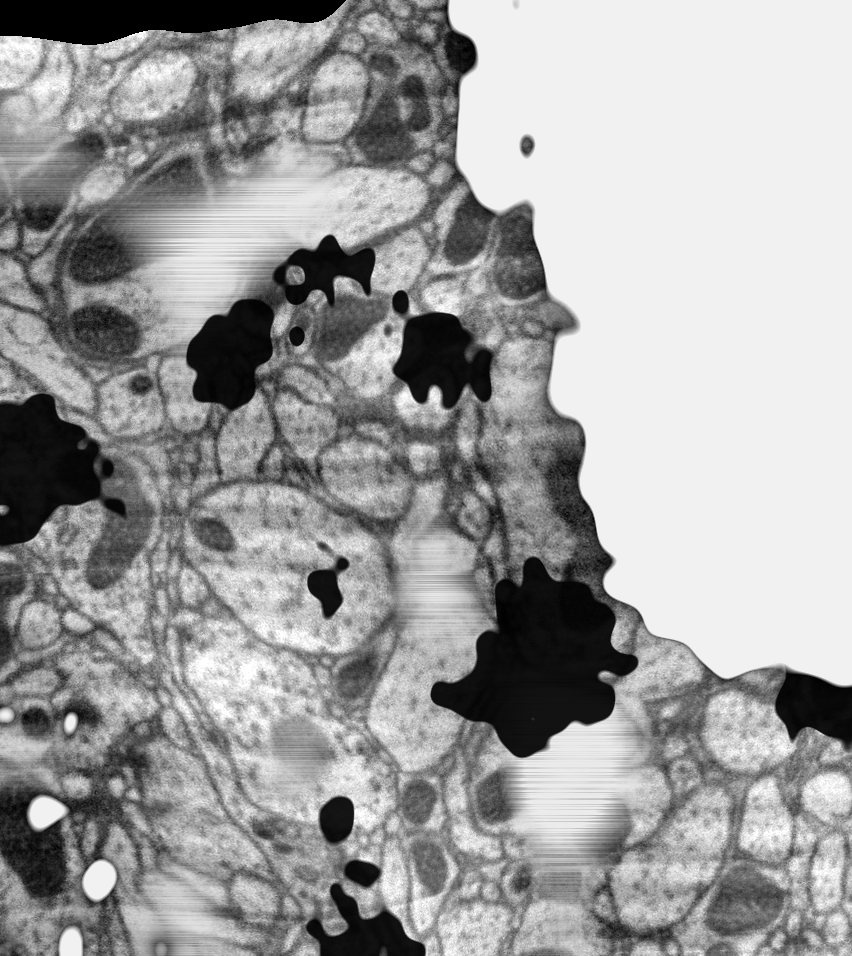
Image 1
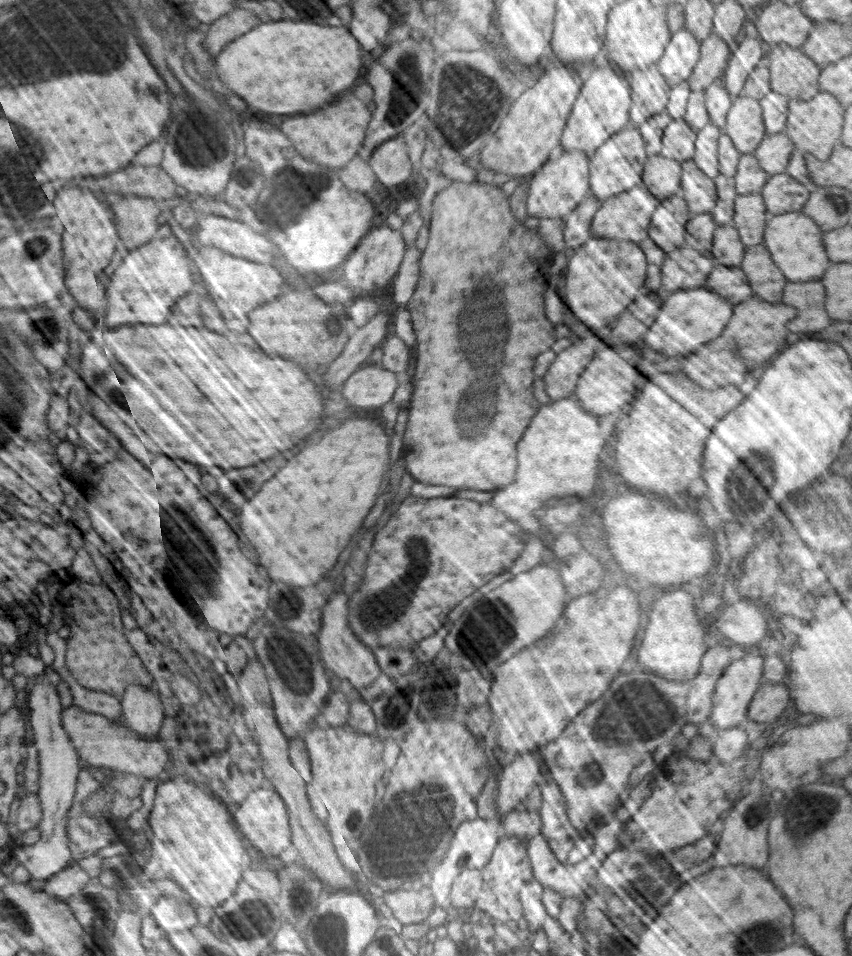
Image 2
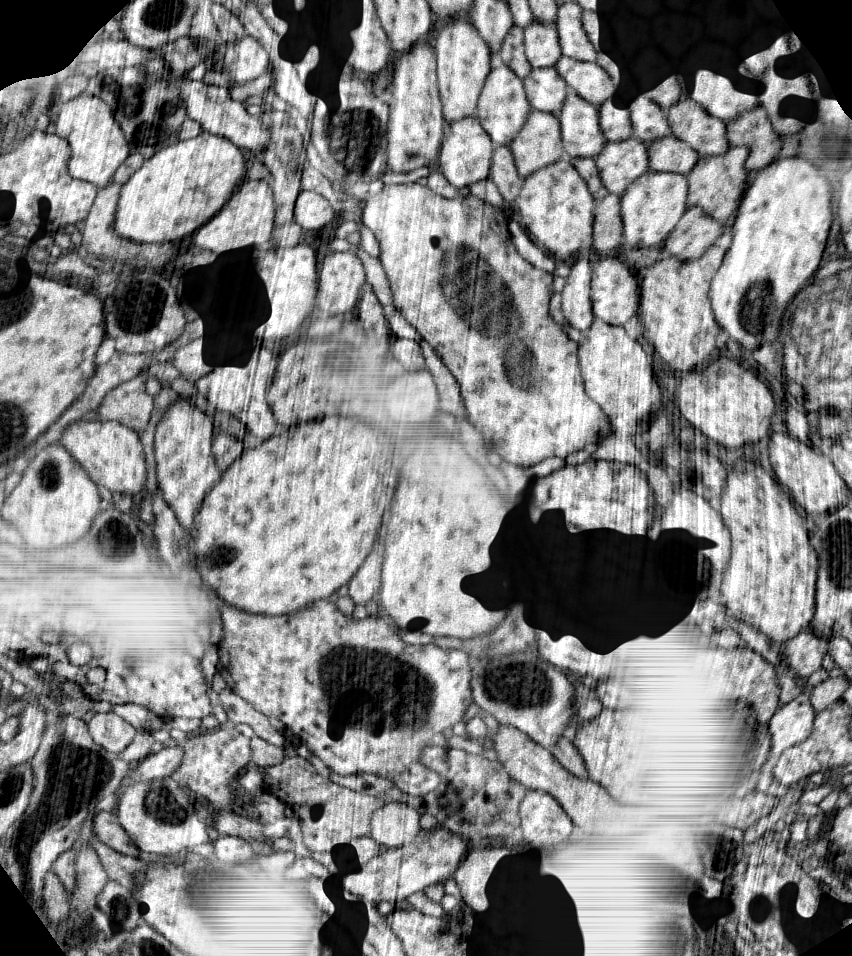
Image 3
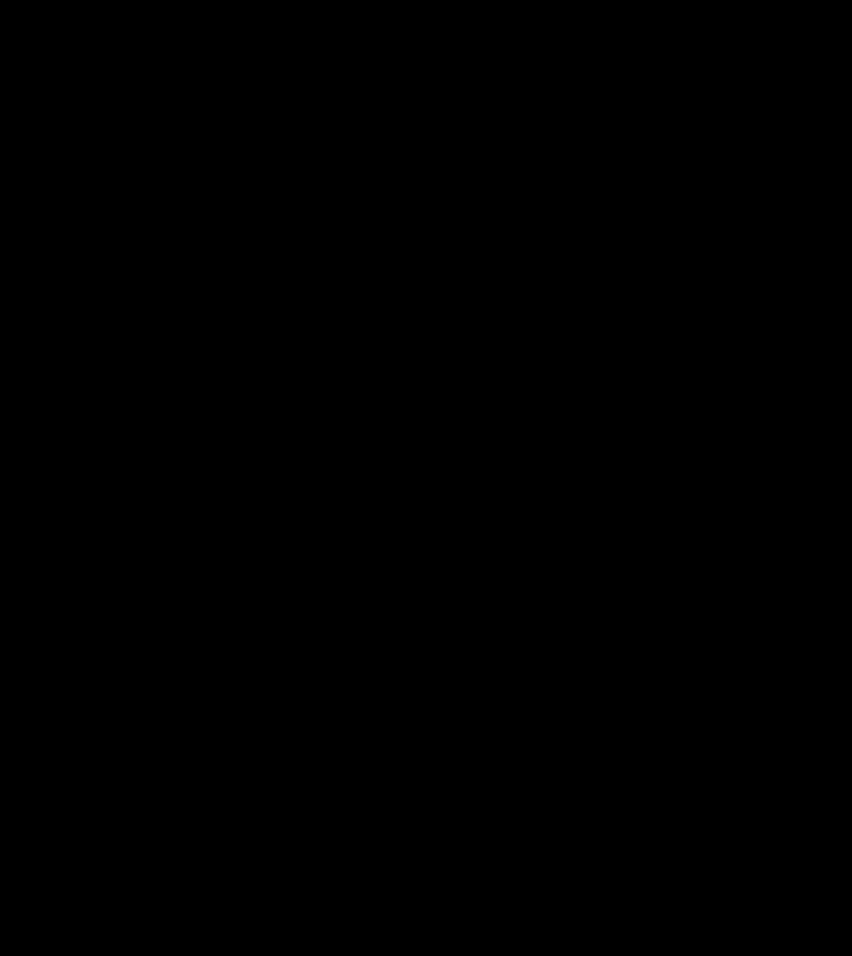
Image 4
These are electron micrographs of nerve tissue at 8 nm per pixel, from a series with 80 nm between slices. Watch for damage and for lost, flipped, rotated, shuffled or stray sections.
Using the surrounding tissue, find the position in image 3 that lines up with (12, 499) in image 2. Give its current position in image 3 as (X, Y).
(173, 716)

